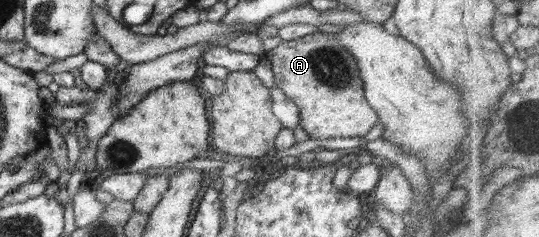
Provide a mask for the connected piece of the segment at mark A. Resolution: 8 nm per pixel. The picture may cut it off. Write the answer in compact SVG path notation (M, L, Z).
M314 33L297 39L282 41L275 48L264 52L263 56L272 65L274 86L283 92L299 107L299 124L314 138L355 138L365 136L379 121L379 115L364 97L360 71L353 54L339 44L337 36L331 33Z

